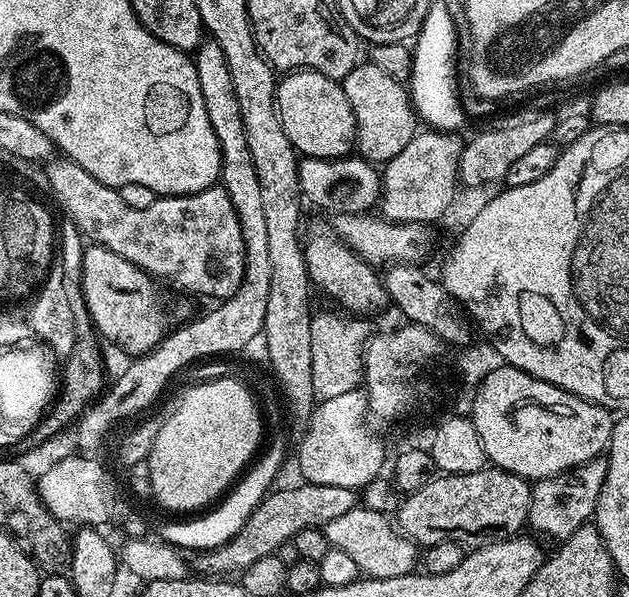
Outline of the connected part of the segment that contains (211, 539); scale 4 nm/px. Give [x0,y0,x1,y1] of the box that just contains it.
[156,435,287,553]

